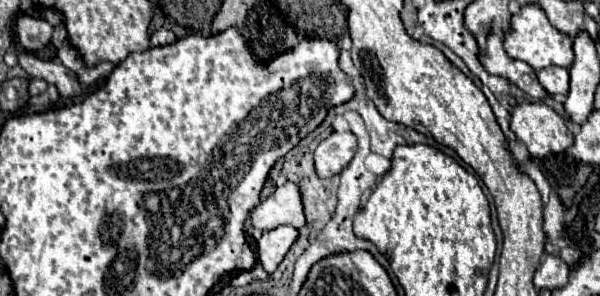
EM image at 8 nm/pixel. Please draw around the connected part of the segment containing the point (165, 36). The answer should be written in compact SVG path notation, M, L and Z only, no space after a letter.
M160 28L160 30L156 30L156 32L152 34L150 44L152 44L152 46L164 46L164 44L170 44L170 42L174 42L174 40L176 40L176 36L174 36L172 30Z

